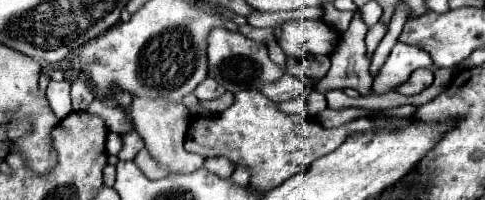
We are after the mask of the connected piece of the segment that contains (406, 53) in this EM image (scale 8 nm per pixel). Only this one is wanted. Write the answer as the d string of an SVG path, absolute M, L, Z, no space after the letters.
M397 42L393 46L385 66L381 68L381 72L377 74L377 78L371 86L372 93L383 94L383 92L389 92L391 88L405 82L409 78L409 74L417 68L433 68L431 56L417 46Z

